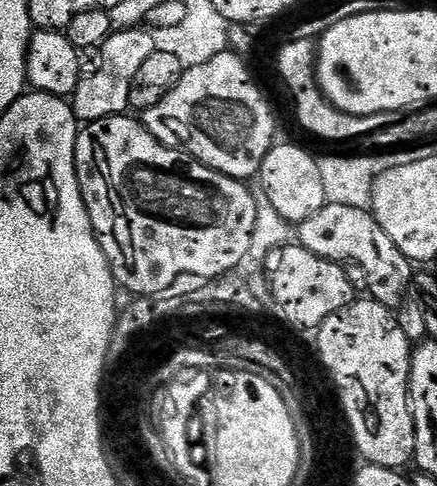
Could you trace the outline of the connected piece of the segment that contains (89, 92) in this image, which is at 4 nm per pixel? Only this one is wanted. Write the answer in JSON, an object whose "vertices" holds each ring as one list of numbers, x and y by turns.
{"vertices":[[148,28,121,29,109,34,99,50,101,62,93,74,82,76,73,92,71,104,78,122,88,123,104,117,119,117,129,109,131,99,131,79,139,71,139,66,156,51,155,39]]}

